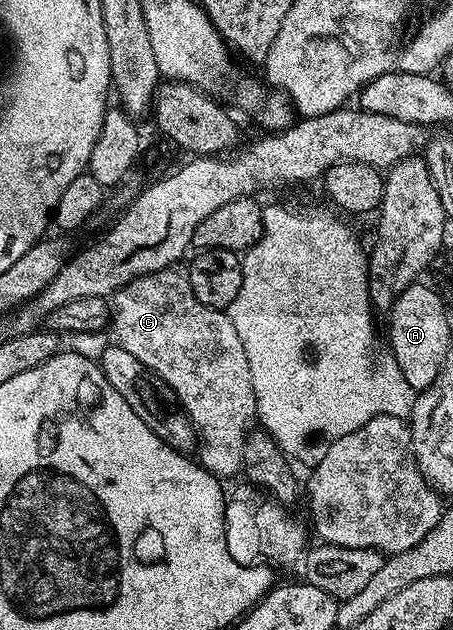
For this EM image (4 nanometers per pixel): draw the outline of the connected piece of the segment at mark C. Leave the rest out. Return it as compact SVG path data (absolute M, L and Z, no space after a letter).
M176 267L164 268L155 274L147 274L140 276L131 281L127 286L123 286L111 297L111 332L115 337L116 343L123 350L127 350L128 354L137 358L146 373L158 376L171 391L177 395L180 411L188 416L189 423L193 425L196 435L199 437L199 444L202 444L201 456L199 455L199 463L202 468L206 468L209 473L218 478L226 478L225 476L233 476L242 471L243 446L245 439L248 438L250 432L254 431L255 425L258 423L257 403L255 402L255 390L251 386L251 366L247 366L247 354L243 350L243 342L239 342L239 334L235 331L235 326L231 322L228 311L212 308L211 306L203 306L203 302L199 302L199 298L195 298L195 294L189 285L189 277L184 271L177 272Z

